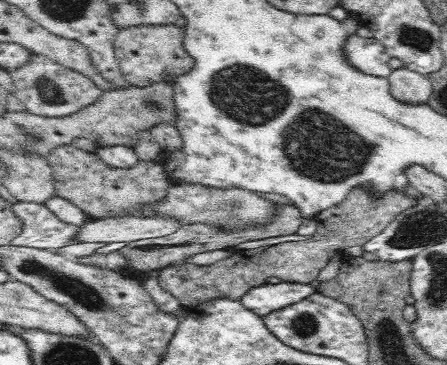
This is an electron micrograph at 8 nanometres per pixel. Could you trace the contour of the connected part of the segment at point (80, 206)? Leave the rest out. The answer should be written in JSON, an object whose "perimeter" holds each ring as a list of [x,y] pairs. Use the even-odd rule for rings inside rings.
{"perimeter":[[[72,144],[55,147],[46,159],[51,164],[57,197],[90,219],[164,216],[154,210],[154,205],[166,197],[172,182],[168,181],[163,166],[154,161],[138,159],[128,169],[112,169],[97,153],[78,149]],[[104,167],[108,167],[108,187],[104,187]]]}

